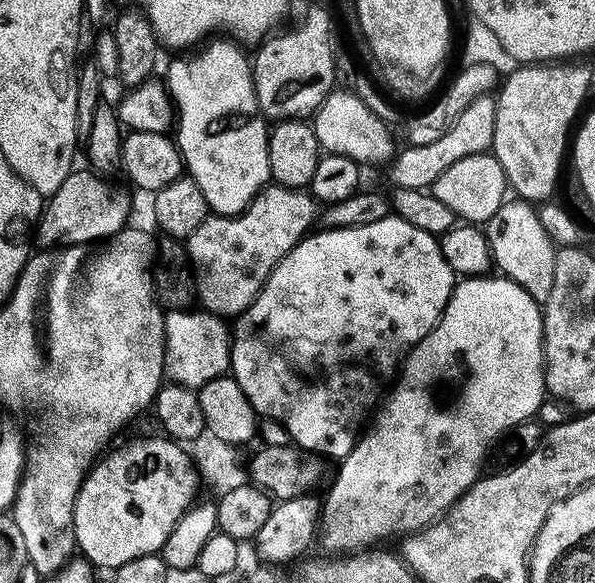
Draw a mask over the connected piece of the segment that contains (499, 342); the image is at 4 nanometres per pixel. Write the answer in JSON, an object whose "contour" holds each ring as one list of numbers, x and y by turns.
{"contour":[[486,275,465,279,454,288,453,297,449,300,449,306,446,307,445,316,441,318,441,322,429,334,429,338,422,341,404,362,403,372,396,382,396,385,398,384,397,390,394,391,389,406,385,410,382,408,376,414,375,420,372,422,372,425,374,424,373,430,371,430,371,425,368,432,354,444,348,457,340,462,341,470,337,473,337,482,334,483,329,498,326,499,325,497,323,501,323,535,325,531,325,545,333,552,330,554,353,555,358,551,369,551,380,546,377,545,380,541,389,541,392,537,402,536,401,538,404,538,406,535,421,535,426,532,424,529,431,528,433,524,434,528,456,506,457,502,478,481,482,480,483,474,486,472,486,470,484,471,485,460,488,459,493,444,504,433,509,433,512,429,519,428,524,421,531,420,540,411,541,404,544,403,545,399,547,400,545,388,545,370,547,368,545,359,545,319,542,306,534,294,528,293,526,289,519,287,508,277,504,275,493,276]]}

